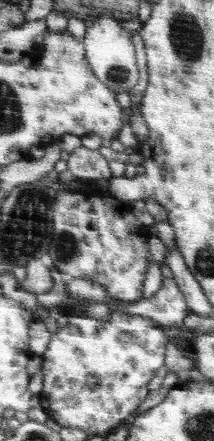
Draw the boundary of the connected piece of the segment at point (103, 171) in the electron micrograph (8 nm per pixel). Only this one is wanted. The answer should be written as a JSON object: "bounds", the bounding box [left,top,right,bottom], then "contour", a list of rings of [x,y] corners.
{"bounds":[68,147,110,181],"contour":[[[86,147],[79,148],[68,160],[68,169],[76,178],[96,181],[100,178],[110,178],[108,161],[100,154],[98,149],[92,150]]]}

